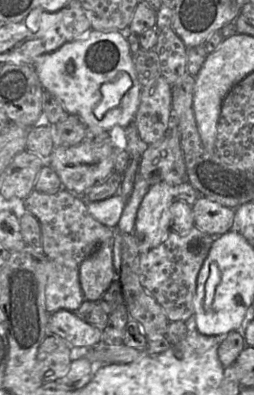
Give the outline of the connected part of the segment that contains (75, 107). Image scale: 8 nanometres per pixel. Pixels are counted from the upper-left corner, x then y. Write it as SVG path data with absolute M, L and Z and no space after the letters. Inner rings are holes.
M90 29L85 36L39 56L33 66L43 88L60 101L69 115L79 117L86 127L110 131L115 126L125 128L134 121L143 87L137 77L128 40L120 31Z

